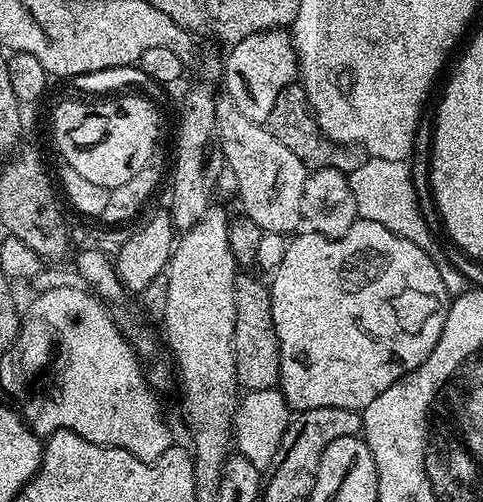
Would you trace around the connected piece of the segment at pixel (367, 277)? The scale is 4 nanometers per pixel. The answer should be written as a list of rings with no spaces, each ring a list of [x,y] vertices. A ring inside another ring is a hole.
[[[363,221],[352,223],[346,235],[340,238],[326,238],[322,234],[302,231],[293,238],[294,242],[282,253],[278,261],[278,270],[274,278],[269,278],[268,288],[272,299],[272,323],[276,327],[276,339],[280,351],[280,388],[291,410],[315,409],[316,407],[344,407],[345,409],[366,409],[380,391],[388,391],[392,383],[396,383],[404,375],[408,375],[436,347],[440,339],[440,331],[444,331],[444,319],[448,319],[448,311],[452,296],[445,289],[444,281],[438,270],[438,261],[429,252],[422,250],[406,238],[394,234],[380,223]]]

